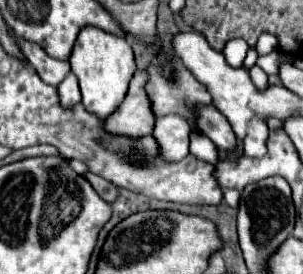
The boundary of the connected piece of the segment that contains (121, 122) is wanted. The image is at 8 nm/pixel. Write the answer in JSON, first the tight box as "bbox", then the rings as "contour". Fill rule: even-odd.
{"bbox":[104,71,156,137],"contour":[[[146,71],[134,73],[122,105],[104,123],[106,131],[118,135],[130,135],[130,137],[144,137],[154,131],[156,117],[150,109],[146,81],[148,81]]]}

